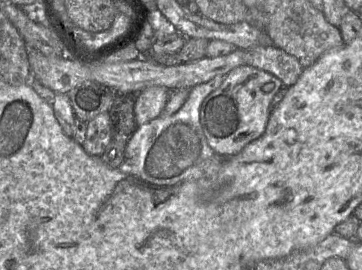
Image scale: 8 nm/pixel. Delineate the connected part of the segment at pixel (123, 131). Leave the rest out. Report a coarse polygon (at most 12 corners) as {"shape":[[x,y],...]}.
{"shape":[[116,94],[108,111],[112,140],[137,129],[137,94]]}

